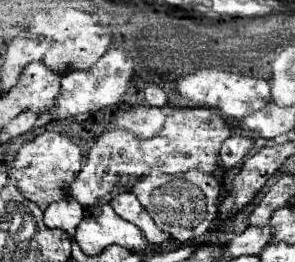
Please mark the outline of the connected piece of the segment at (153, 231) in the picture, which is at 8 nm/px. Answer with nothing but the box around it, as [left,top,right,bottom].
[110,192,170,244]

